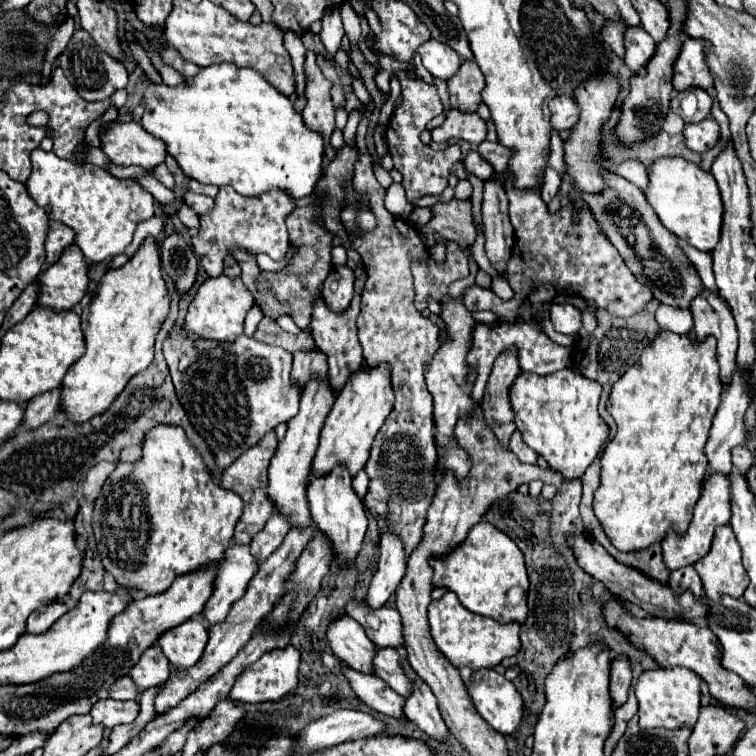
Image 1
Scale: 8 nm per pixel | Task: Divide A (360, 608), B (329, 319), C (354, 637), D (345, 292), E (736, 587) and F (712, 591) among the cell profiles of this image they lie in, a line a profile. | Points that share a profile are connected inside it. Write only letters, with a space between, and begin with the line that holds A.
A
B
C
D
E F

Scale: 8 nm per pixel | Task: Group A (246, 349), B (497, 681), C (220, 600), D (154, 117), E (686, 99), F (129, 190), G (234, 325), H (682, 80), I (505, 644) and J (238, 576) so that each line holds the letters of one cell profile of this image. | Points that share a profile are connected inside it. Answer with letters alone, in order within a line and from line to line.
A
B
C J
D
E
F
G
H
I

